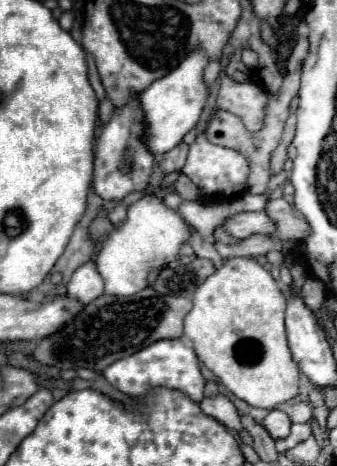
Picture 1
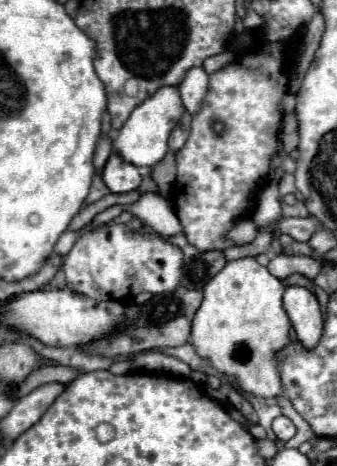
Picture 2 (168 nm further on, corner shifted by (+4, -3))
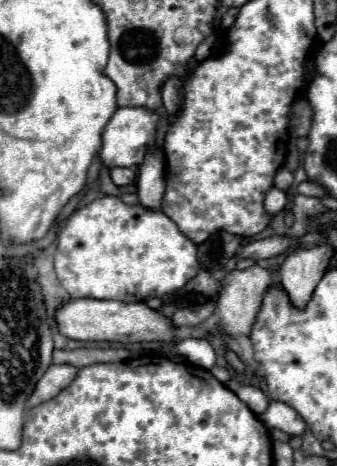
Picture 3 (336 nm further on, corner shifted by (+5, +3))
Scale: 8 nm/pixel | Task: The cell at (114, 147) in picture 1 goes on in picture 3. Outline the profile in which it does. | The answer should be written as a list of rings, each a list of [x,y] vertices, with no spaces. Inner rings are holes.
[[[115,167],[115,169],[111,169],[111,179],[113,179],[113,183],[119,185],[119,187],[133,183],[135,177],[137,177],[137,171],[131,169],[131,167],[129,167],[129,169],[123,169],[123,167]]]

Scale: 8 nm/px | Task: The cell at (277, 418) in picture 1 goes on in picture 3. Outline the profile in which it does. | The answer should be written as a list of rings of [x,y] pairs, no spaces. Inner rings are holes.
[[[279,401],[269,403],[269,409],[261,415],[261,421],[269,429],[281,429],[287,435],[295,435],[295,437],[301,437],[307,431],[307,423],[303,421],[303,417],[299,417],[295,409]]]

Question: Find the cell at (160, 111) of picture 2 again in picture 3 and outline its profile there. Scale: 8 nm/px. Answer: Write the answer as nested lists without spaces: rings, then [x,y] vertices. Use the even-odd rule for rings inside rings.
[[[119,107],[111,115],[111,119],[109,119],[109,123],[105,125],[105,131],[103,131],[103,147],[101,147],[101,153],[99,153],[101,165],[107,167],[107,169],[141,165],[147,149],[155,143],[155,127],[157,127],[157,121],[159,121],[159,115],[155,111]]]

